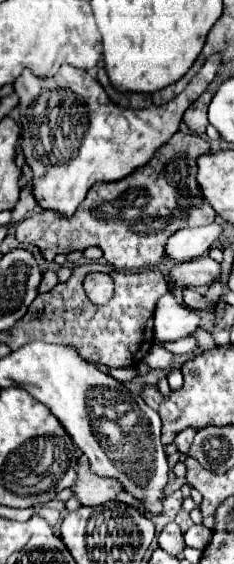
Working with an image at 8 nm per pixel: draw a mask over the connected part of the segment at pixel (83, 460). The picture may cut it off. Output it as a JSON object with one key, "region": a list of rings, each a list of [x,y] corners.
{"region":[[[82,454],[78,458],[78,480],[72,486],[74,496],[84,506],[98,506],[108,500],[114,500],[118,494],[126,492],[120,482],[114,482],[114,478],[100,478],[90,470],[88,458]]]}

